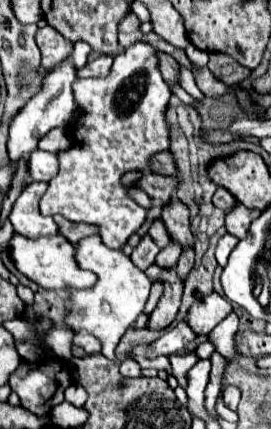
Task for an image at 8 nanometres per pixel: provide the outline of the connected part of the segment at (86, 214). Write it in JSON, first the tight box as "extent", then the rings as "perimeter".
{"extent":[40,41,170,249],"perimeter":[[[146,41],[132,43],[126,51],[114,57],[112,71],[106,79],[78,79],[74,85],[74,99],[80,107],[80,115],[76,119],[76,127],[72,133],[74,147],[58,153],[60,171],[48,183],[50,187],[40,201],[40,211],[42,215],[64,215],[66,219],[76,223],[94,223],[100,227],[98,235],[102,237],[102,241],[112,249],[120,249],[146,219],[146,209],[138,207],[132,199],[128,199],[126,189],[120,183],[120,175],[124,171],[134,169],[144,171],[148,159],[154,153],[166,151],[170,147],[168,125],[164,117],[164,111],[170,101],[170,89],[162,79],[156,49]]]}

